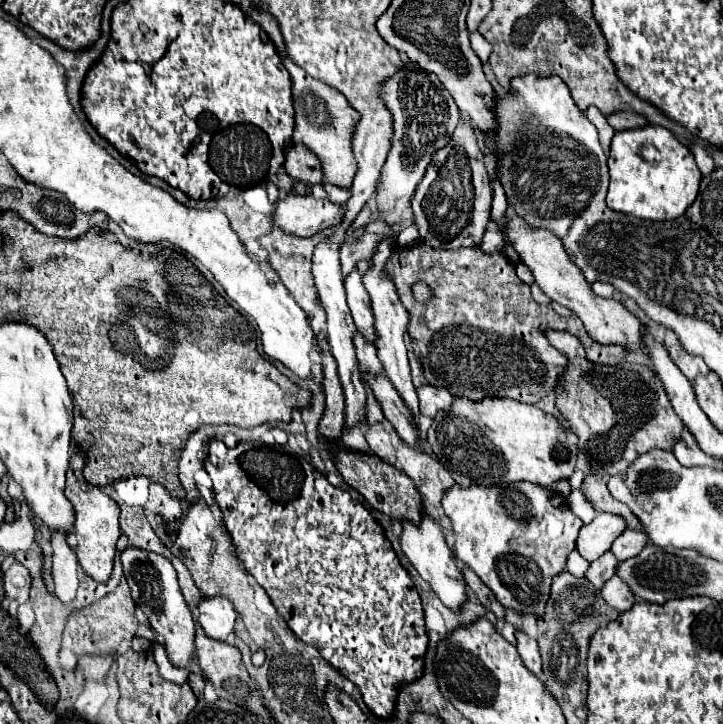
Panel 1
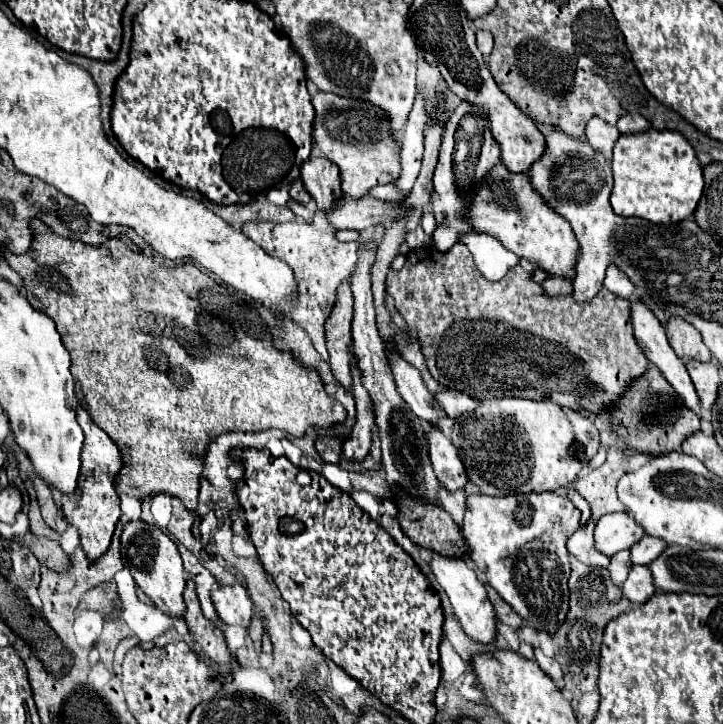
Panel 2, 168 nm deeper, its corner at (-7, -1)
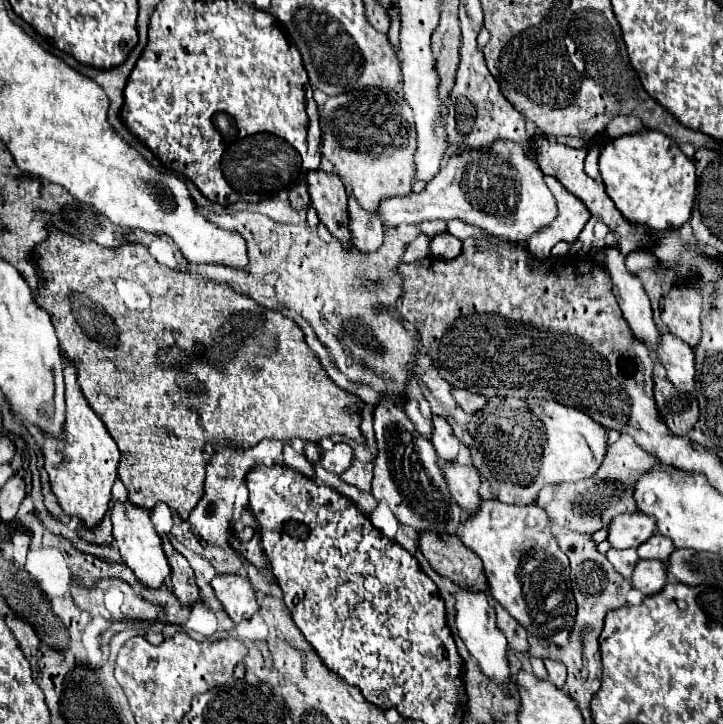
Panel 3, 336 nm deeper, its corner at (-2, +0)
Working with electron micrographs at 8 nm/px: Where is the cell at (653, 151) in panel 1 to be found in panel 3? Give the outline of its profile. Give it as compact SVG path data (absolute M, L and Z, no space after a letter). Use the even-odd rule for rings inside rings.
M644 129L642 133L608 139L600 153L600 173L608 197L628 221L656 231L672 231L690 219L696 197L694 163L664 133Z

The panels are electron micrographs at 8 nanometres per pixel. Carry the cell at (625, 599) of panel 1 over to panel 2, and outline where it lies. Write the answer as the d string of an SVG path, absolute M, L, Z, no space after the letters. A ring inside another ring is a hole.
M633 566L627 582L623 584L623 594L633 602L633 604L643 604L655 594L653 586L653 576L649 566Z

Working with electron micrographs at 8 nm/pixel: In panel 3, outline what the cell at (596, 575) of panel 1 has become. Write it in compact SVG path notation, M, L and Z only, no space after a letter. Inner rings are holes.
M610 549L606 553L608 561L614 565L614 569L618 569L618 573L624 577L624 579L630 579L632 571L634 571L634 565L638 563L638 555L636 555L636 549Z

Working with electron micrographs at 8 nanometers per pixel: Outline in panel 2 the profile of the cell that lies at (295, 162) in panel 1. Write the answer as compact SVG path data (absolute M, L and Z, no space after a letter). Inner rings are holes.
M309 158L301 166L301 178L321 212L333 210L335 202L343 198L339 168L327 158Z

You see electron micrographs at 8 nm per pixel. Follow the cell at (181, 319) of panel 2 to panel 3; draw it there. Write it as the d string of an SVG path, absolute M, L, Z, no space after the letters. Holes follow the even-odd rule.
M52 225L48 227L46 241L42 241L34 249L34 261L36 261L36 271L40 275L36 303L52 315L52 323L56 327L60 347L64 351L64 357L78 371L78 385L80 385L88 405L102 419L108 433L112 435L118 449L122 451L118 477L126 485L128 497L136 507L152 509L156 503L166 503L170 509L180 513L182 519L186 519L202 497L204 467L210 461L210 455L216 453L222 445L228 445L228 447L234 445L234 447L246 449L246 447L256 445L262 439L284 439L286 441L286 439L294 439L294 437L318 443L322 437L330 437L334 433L350 437L360 443L364 441L364 437L358 429L362 401L350 393L344 393L326 377L324 369L318 363L318 357L308 349L302 329L292 319L286 319L282 313L270 311L270 309L258 305L256 301L252 301L250 297L236 293L228 283L200 281L188 273L182 273L178 269L170 269L170 267L158 263L148 253L148 249L138 243L124 243L116 249L106 249L106 247L100 247L98 243L78 241L72 235L66 235Z

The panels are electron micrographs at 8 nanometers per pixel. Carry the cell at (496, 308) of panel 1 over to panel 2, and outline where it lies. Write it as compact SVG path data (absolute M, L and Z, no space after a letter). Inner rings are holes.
M465 244L453 246L447 254L439 254L435 248L421 248L421 250L411 250L407 254L407 264L401 270L389 270L387 274L387 294L395 300L395 310L403 316L409 328L417 328L421 352L427 360L429 372L433 374L435 380L439 380L443 386L461 390L465 394L471 394L477 400L487 400L487 398L503 398L503 396L515 396L515 398L531 398L531 400L553 400L559 406L567 408L583 408L585 412L591 414L613 414L621 402L619 398L625 394L625 390L645 374L647 370L647 358L639 350L635 338L633 338L633 326L631 326L631 314L629 314L629 300L609 292L607 288L601 288L599 294L587 302L575 302L573 296L547 296L541 290L539 282L533 282L533 274L523 270L521 266L515 266L501 278L499 282L489 282L483 278L483 274L475 268L475 262L471 258L471 252L465 248Z

